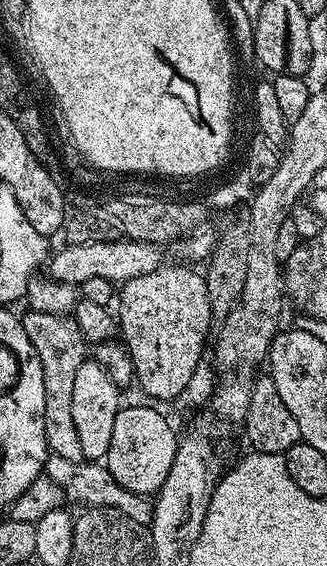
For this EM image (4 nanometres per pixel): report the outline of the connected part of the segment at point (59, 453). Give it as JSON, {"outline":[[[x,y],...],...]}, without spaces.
{"outline":[[[31,310],[25,312],[22,319],[26,338],[30,338],[42,362],[42,382],[46,382],[44,433],[49,453],[58,458],[83,461],[82,442],[78,439],[77,428],[74,427],[74,377],[78,375],[78,366],[82,366],[82,362],[89,355],[89,345],[71,315]]]}

